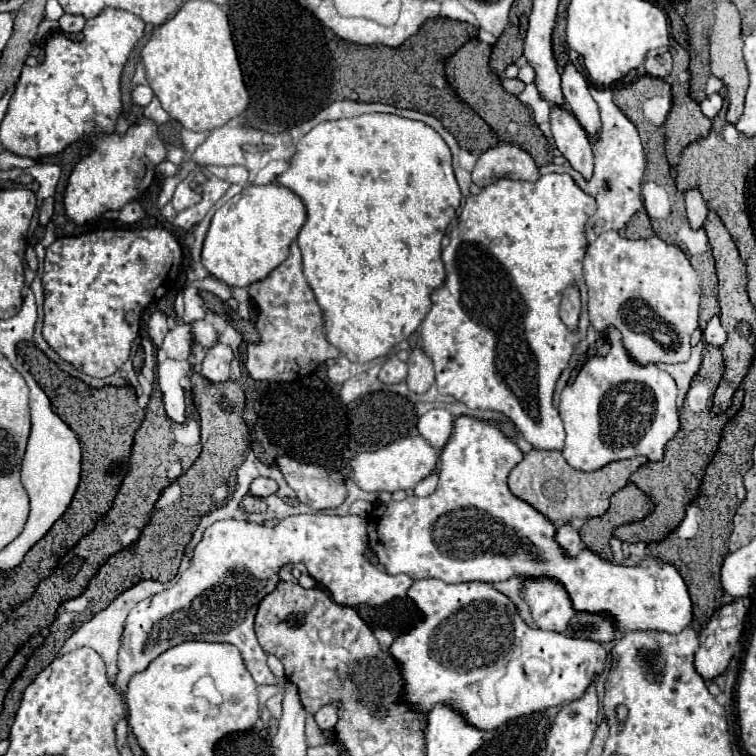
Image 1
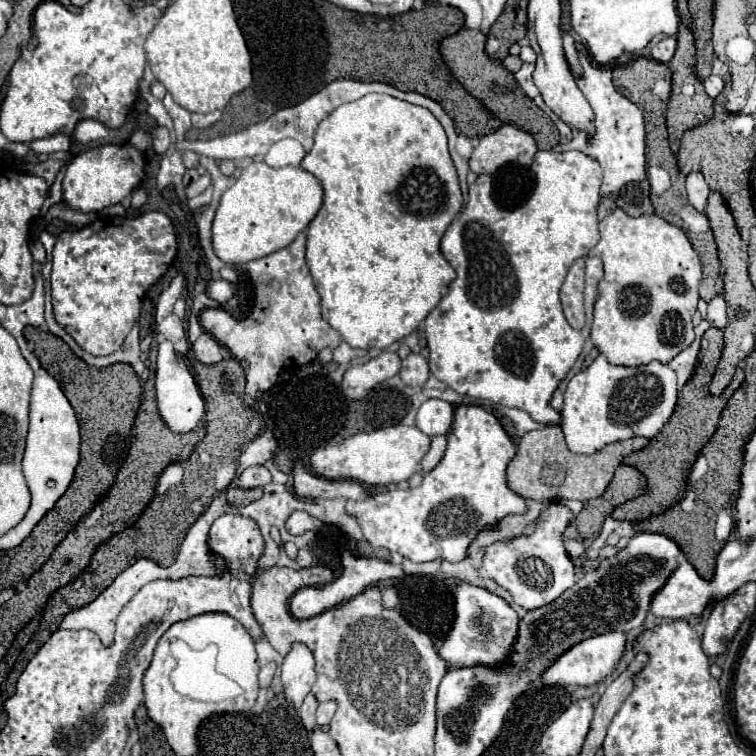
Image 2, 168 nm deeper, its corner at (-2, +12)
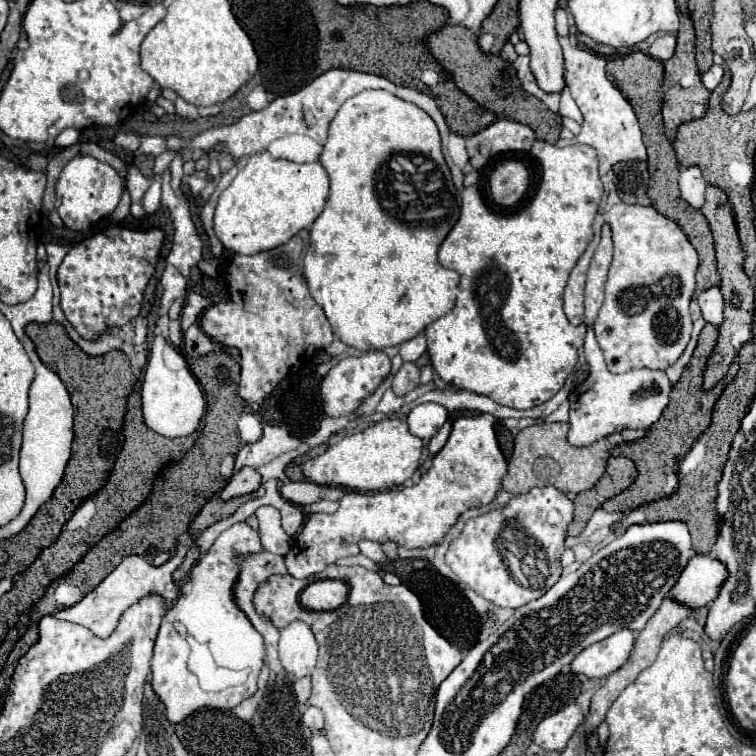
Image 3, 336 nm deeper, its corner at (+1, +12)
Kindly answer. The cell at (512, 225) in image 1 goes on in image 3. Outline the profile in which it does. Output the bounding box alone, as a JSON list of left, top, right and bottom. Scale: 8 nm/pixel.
[424,142,606,410]

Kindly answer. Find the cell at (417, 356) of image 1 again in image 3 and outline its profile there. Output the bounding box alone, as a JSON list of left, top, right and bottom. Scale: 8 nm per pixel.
[392,362,420,396]

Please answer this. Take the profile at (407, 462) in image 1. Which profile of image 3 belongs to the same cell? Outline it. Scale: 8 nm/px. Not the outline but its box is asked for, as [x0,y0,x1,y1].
[302,420,424,492]

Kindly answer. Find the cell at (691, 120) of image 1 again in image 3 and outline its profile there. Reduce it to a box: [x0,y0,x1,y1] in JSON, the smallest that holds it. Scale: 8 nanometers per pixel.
[662,16,710,140]

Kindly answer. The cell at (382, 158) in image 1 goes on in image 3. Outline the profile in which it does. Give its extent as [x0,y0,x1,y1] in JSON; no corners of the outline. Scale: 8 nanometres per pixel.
[304,90,460,352]

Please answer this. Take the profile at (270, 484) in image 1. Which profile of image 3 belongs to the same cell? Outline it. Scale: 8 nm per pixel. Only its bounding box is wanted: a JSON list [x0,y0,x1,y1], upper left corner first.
[220,466,262,500]

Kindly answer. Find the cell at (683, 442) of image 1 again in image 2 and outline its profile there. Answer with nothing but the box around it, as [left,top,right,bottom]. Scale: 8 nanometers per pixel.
[611,328,745,522]

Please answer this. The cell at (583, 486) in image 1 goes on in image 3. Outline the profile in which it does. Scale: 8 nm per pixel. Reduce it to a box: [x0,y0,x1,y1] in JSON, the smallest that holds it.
[502,424,644,494]

